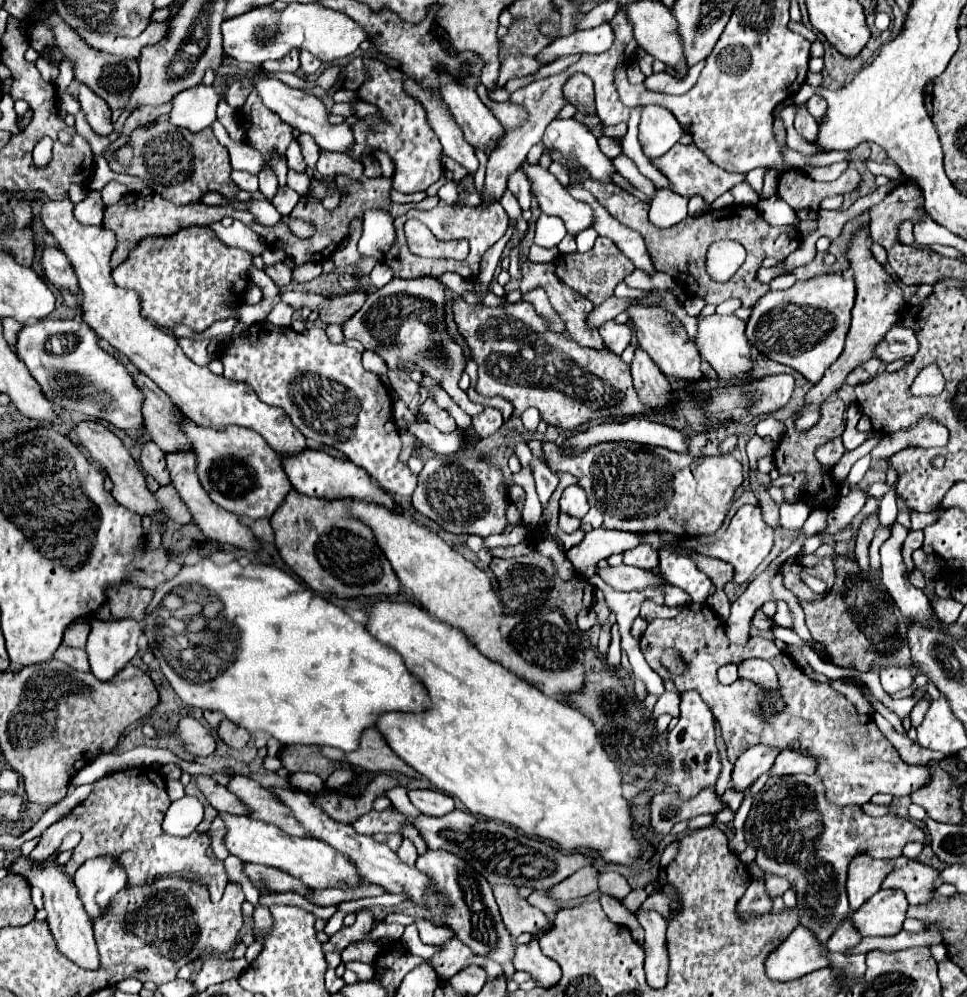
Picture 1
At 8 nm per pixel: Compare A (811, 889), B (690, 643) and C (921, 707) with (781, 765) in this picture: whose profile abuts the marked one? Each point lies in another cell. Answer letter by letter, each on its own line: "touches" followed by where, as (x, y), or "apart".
A: touches (791, 774)
B: touches (804, 754)
C: apart

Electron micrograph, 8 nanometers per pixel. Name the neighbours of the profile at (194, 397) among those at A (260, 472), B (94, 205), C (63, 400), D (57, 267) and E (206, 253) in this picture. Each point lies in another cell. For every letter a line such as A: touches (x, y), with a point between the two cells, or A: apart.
A: touches (232, 424)
B: touches (81, 222)
C: touches (90, 327)
D: touches (71, 269)
E: touches (135, 293)

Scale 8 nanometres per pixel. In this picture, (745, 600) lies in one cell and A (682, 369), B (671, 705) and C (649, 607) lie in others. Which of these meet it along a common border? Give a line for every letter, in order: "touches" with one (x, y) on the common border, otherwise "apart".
A: apart
B: apart
C: apart

